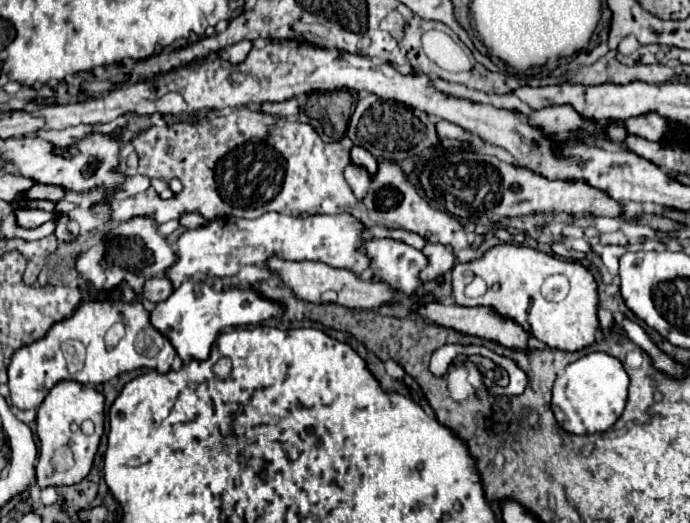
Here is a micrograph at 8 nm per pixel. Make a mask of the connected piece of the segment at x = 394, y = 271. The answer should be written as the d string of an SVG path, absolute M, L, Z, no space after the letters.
M372 239L364 243L370 257L370 273L382 277L400 295L414 295L418 289L418 273L426 265L422 251L392 239Z

